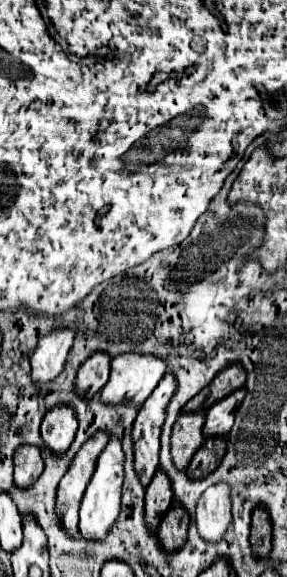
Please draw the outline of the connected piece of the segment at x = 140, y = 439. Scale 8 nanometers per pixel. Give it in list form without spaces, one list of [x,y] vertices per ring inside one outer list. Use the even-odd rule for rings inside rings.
[[[165,373],[165,379],[155,387],[153,395],[139,407],[139,415],[133,423],[135,443],[135,471],[139,481],[147,487],[155,471],[159,469],[159,435],[165,421],[165,409],[177,389],[173,373]]]

